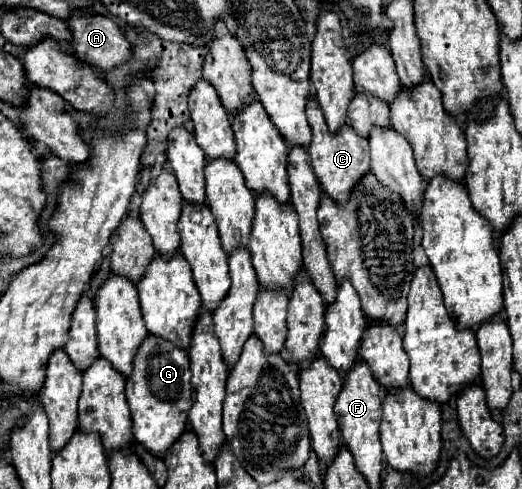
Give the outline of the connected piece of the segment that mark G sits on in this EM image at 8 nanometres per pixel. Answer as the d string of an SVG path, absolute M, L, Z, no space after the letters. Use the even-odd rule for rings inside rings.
M149 334L137 348L133 358L133 372L125 378L125 394L131 408L135 440L157 456L167 454L171 444L187 428L187 412L193 404L189 376L187 352L167 342L165 338Z

